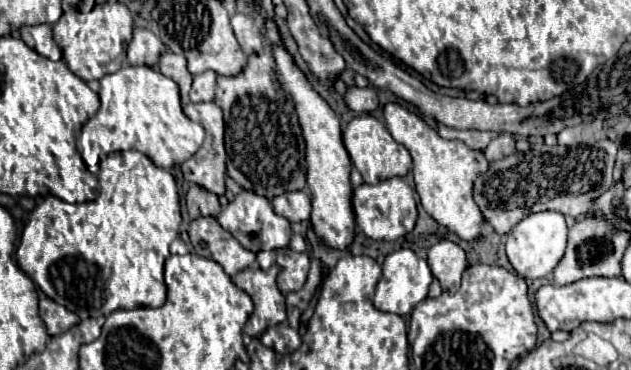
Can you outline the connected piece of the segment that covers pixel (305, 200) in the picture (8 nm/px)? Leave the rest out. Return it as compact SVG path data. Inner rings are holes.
M287 192L271 200L273 210L287 218L289 222L303 222L309 220L311 214L311 198L307 192Z

